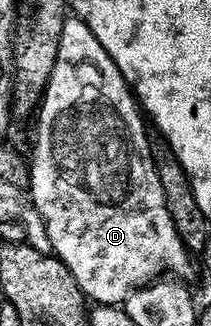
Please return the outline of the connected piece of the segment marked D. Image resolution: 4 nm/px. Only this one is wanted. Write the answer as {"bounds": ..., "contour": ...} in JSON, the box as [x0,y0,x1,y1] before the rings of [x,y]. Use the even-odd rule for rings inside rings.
{"bounds":[28,18,193,305],"contour":[[[65,18],[62,33],[58,37],[58,53],[54,57],[54,69],[48,78],[47,87],[44,88],[35,119],[36,144],[33,145],[32,157],[30,156],[31,175],[28,183],[30,198],[46,225],[46,233],[50,237],[50,245],[52,246],[51,254],[55,255],[57,259],[61,259],[66,265],[66,269],[70,269],[74,281],[80,286],[80,291],[85,297],[93,304],[114,303],[120,305],[132,290],[144,286],[145,283],[153,282],[165,273],[171,273],[176,277],[185,277],[184,275],[191,273],[193,256],[186,249],[182,237],[178,237],[178,229],[174,229],[174,221],[170,221],[170,209],[166,209],[166,197],[162,197],[162,181],[158,181],[158,173],[154,169],[154,161],[150,157],[149,132],[144,131],[145,120],[142,118],[138,100],[132,88],[128,86],[128,82],[122,77],[118,65],[114,65],[110,53],[106,53],[106,49],[102,49],[98,37],[94,37],[94,33],[90,33],[90,29],[80,19]]]}

